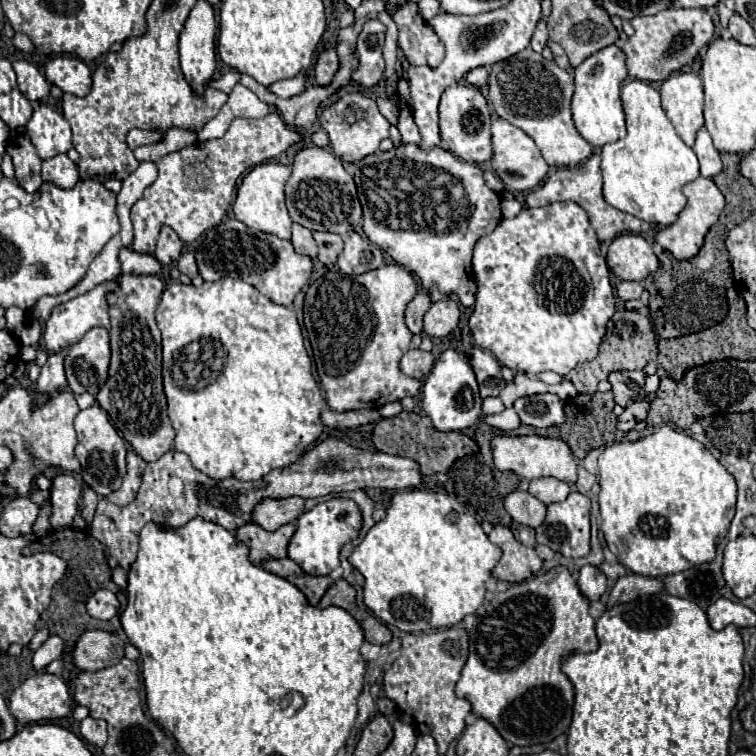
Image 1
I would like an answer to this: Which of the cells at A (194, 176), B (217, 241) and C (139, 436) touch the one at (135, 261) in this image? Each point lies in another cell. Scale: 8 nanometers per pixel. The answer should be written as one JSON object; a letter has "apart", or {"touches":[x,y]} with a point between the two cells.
{"A":{"touches":[138,252]},"B":"apart","C":{"touches":[141,274]}}

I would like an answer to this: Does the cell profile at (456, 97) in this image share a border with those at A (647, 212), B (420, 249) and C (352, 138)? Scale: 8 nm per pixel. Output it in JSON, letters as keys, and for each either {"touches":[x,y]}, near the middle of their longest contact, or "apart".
{"A":"apart","B":{"touches":[459,157]},"C":"apart"}

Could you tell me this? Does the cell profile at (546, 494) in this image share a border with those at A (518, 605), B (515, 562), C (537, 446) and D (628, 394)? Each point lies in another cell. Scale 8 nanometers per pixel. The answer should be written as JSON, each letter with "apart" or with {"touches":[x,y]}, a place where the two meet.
{"A":"apart","B":"apart","C":{"touches":[552,477]},"D":"apart"}

